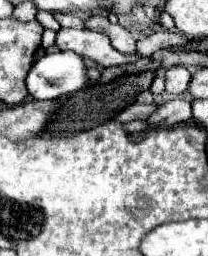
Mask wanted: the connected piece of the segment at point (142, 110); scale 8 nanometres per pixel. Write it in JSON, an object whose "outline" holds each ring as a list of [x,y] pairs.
{"outline":[[[135,102],[131,108],[125,108],[115,120],[117,122],[131,122],[131,120],[147,120],[159,106],[153,102],[153,104],[139,104]]]}

